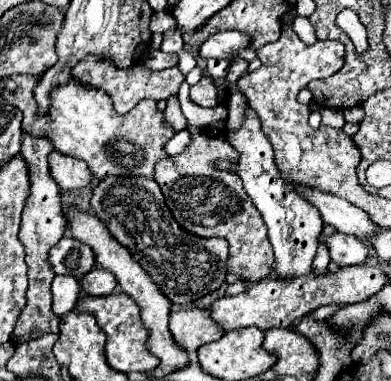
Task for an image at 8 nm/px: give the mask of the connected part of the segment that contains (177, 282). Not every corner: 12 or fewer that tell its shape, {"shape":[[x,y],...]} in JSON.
{"shape":[[154,179],[92,209],[172,305],[226,281],[228,243],[180,229]]}

